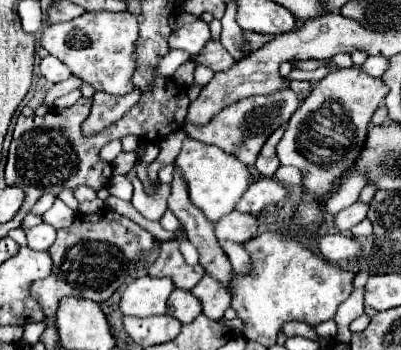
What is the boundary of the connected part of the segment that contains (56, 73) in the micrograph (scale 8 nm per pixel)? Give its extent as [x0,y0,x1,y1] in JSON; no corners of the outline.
[40,56,72,84]

